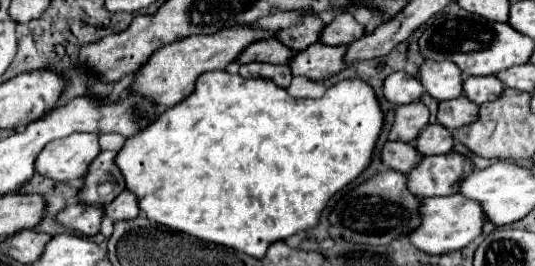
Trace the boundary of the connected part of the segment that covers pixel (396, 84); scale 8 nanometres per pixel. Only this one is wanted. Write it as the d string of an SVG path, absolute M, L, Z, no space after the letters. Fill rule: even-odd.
M397 71L385 79L383 93L393 105L405 105L405 103L419 101L425 91L417 77L409 75L405 71Z

